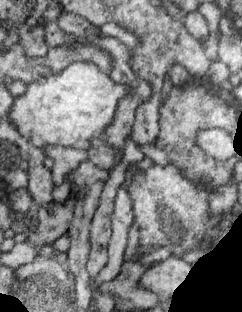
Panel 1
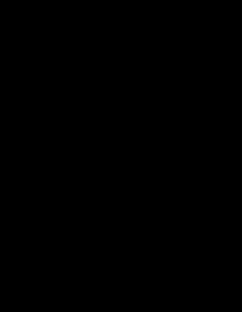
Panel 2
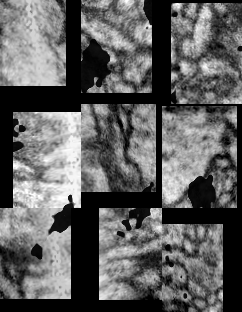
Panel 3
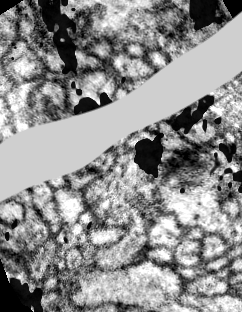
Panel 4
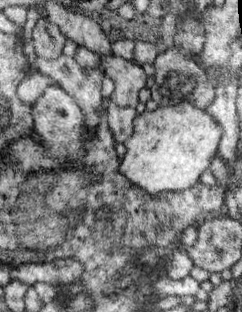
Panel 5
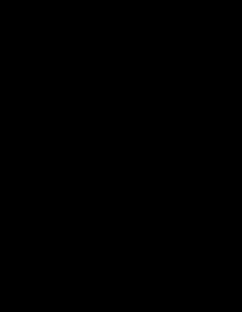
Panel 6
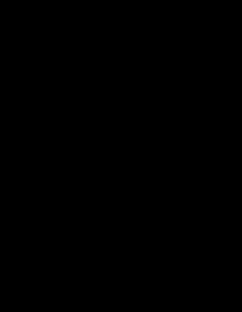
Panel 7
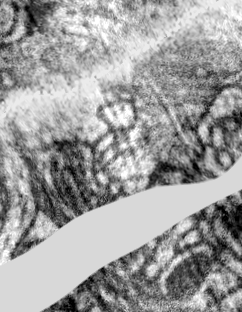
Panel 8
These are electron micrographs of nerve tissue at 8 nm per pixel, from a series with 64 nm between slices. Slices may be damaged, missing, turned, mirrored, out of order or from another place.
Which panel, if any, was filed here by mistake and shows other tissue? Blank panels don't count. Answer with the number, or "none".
4

